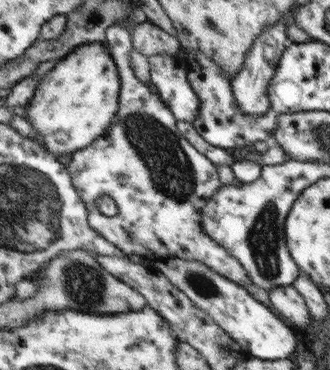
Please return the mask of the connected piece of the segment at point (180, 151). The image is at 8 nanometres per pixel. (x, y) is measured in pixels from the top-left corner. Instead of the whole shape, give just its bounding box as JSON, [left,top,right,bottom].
[66,20,251,285]

